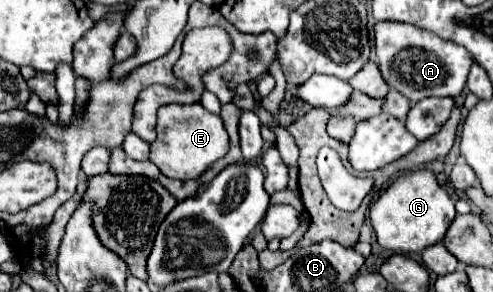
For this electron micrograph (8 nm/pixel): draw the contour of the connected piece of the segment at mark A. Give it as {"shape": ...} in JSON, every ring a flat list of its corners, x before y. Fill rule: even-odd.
{"shape":[[377,23,375,25,375,53,379,69,385,81,403,93,411,103,417,103,425,97,457,97,469,75,473,59,469,51,453,41,445,41,435,33,427,33,419,27,405,23]]}

